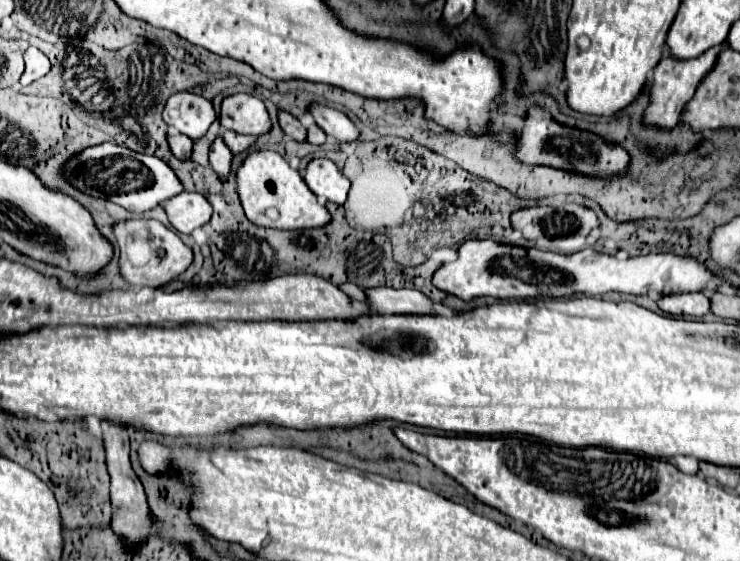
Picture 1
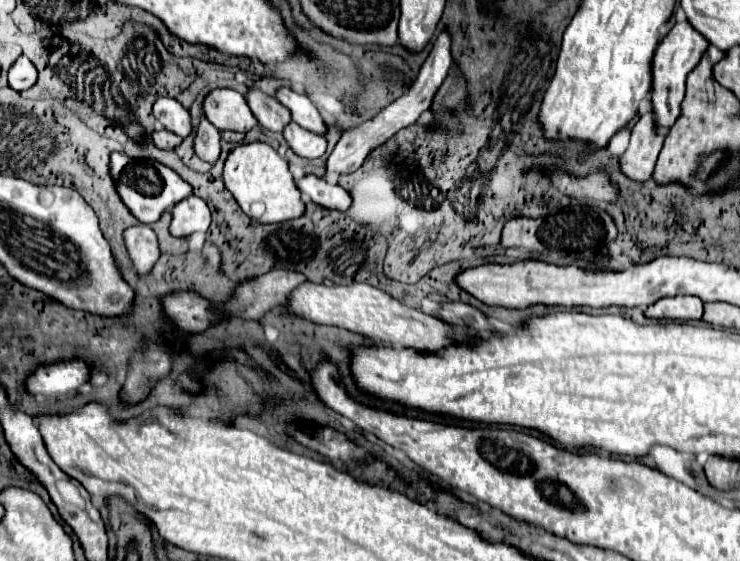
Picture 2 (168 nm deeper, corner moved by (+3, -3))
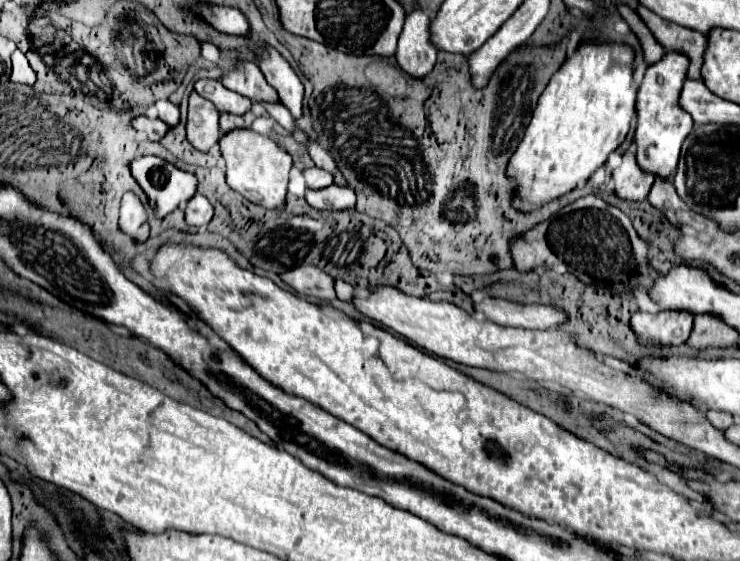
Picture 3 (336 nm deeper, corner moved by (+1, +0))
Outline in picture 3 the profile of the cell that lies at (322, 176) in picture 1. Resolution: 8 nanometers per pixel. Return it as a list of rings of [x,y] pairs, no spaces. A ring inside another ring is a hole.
[[[330,185],[320,191],[306,189],[306,201],[314,209],[352,209],[356,205],[356,193],[350,187],[338,187]]]

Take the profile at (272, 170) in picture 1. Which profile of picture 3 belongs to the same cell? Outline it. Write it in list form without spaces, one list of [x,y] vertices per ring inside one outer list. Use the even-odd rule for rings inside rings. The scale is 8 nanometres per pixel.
[[[234,129],[220,137],[220,153],[226,161],[226,181],[232,189],[236,189],[248,201],[264,205],[266,209],[284,205],[292,159],[270,137],[252,129]]]

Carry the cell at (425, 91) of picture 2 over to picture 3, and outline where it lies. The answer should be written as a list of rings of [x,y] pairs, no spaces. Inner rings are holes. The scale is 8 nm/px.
[[[318,167],[304,169],[302,175],[304,175],[304,179],[306,179],[306,187],[308,187],[308,189],[324,189],[324,187],[332,185],[332,175],[326,173],[324,169],[318,169]]]

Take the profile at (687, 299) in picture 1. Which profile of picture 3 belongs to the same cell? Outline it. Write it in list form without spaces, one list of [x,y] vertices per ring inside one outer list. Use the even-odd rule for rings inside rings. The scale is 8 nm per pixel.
[[[676,311],[634,313],[630,327],[642,345],[682,345],[692,331],[692,315]]]

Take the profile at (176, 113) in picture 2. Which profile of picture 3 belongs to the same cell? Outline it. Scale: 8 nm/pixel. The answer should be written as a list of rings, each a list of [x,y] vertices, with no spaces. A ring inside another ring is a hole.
[[[162,99],[156,103],[156,109],[158,109],[158,117],[168,123],[168,125],[176,125],[176,121],[180,121],[180,111],[176,105],[172,105],[170,101]]]

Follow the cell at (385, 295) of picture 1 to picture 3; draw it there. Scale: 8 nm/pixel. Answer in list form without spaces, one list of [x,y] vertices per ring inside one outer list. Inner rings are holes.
[[[486,297],[482,303],[476,303],[476,311],[482,311],[490,321],[498,325],[524,329],[544,329],[568,321],[568,313],[560,307],[540,303],[514,303],[496,297]]]

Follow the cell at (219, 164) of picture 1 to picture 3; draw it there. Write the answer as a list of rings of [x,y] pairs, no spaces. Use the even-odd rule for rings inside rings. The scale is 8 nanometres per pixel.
[[[196,91],[190,93],[186,131],[188,131],[188,141],[204,153],[210,151],[210,147],[216,145],[220,139],[218,109],[214,107],[212,101],[200,97]]]

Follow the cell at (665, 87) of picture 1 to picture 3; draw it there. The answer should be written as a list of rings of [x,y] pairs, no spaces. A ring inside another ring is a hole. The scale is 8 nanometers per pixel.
[[[632,151],[624,153],[622,165],[614,169],[612,179],[614,179],[614,193],[624,201],[646,201],[648,191],[654,183],[652,175],[640,173]]]

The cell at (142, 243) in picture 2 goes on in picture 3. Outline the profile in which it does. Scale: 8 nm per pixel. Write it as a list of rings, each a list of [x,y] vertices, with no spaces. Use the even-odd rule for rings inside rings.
[[[128,191],[122,199],[122,207],[120,207],[120,229],[124,233],[128,233],[130,237],[134,237],[136,241],[146,241],[150,235],[150,227],[148,227],[148,219],[146,219],[146,209],[140,203],[140,199]]]

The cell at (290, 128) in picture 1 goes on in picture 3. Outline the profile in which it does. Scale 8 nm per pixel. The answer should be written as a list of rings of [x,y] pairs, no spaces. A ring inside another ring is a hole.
[[[240,59],[234,69],[224,73],[222,83],[230,91],[236,91],[254,101],[272,101],[272,103],[278,101],[276,91],[266,85],[266,79],[256,67],[256,63],[246,61],[246,59]]]

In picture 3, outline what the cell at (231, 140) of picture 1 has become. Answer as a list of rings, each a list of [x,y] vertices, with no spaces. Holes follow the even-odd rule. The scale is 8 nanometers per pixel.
[[[226,111],[220,113],[220,127],[224,133],[232,131],[232,129],[246,129],[252,125],[252,121],[254,121],[252,111],[246,111],[244,115],[234,115],[234,113],[226,113]]]

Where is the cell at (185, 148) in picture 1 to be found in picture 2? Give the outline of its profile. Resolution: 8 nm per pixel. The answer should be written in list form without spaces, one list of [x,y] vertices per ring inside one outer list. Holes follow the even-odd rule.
[[[168,130],[154,132],[152,134],[152,140],[162,150],[176,150],[182,144],[182,138],[180,136],[174,136],[174,132],[168,132]]]

